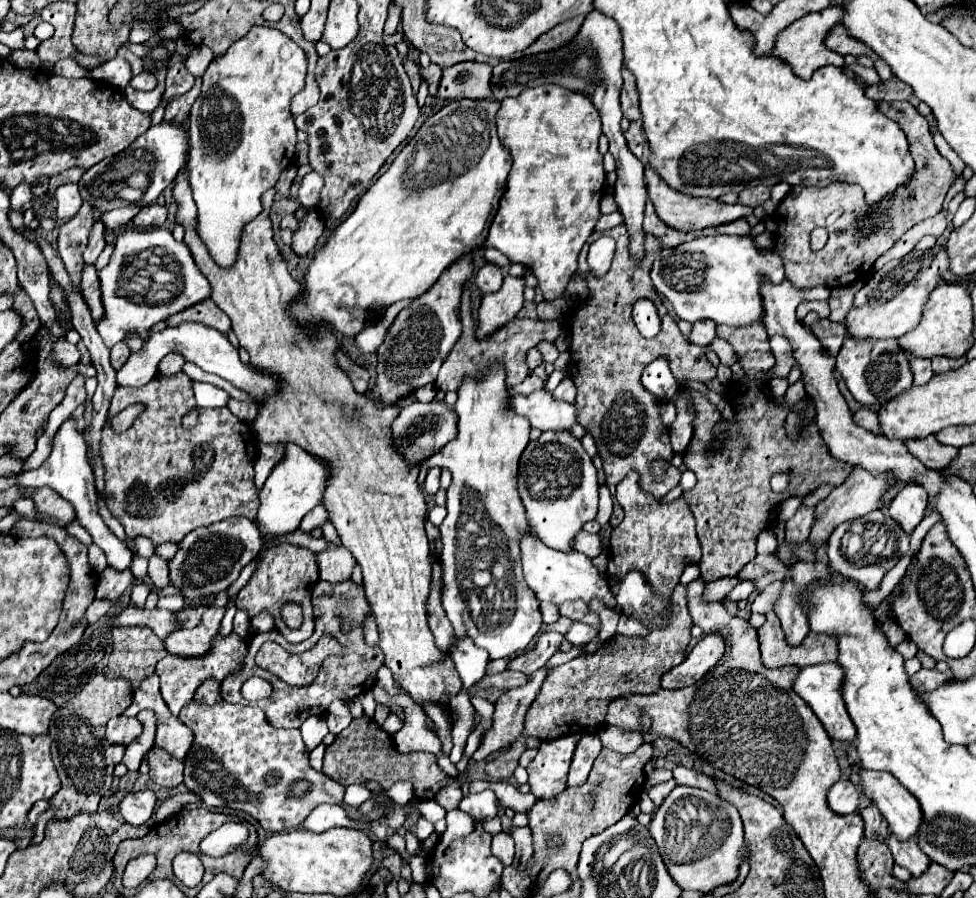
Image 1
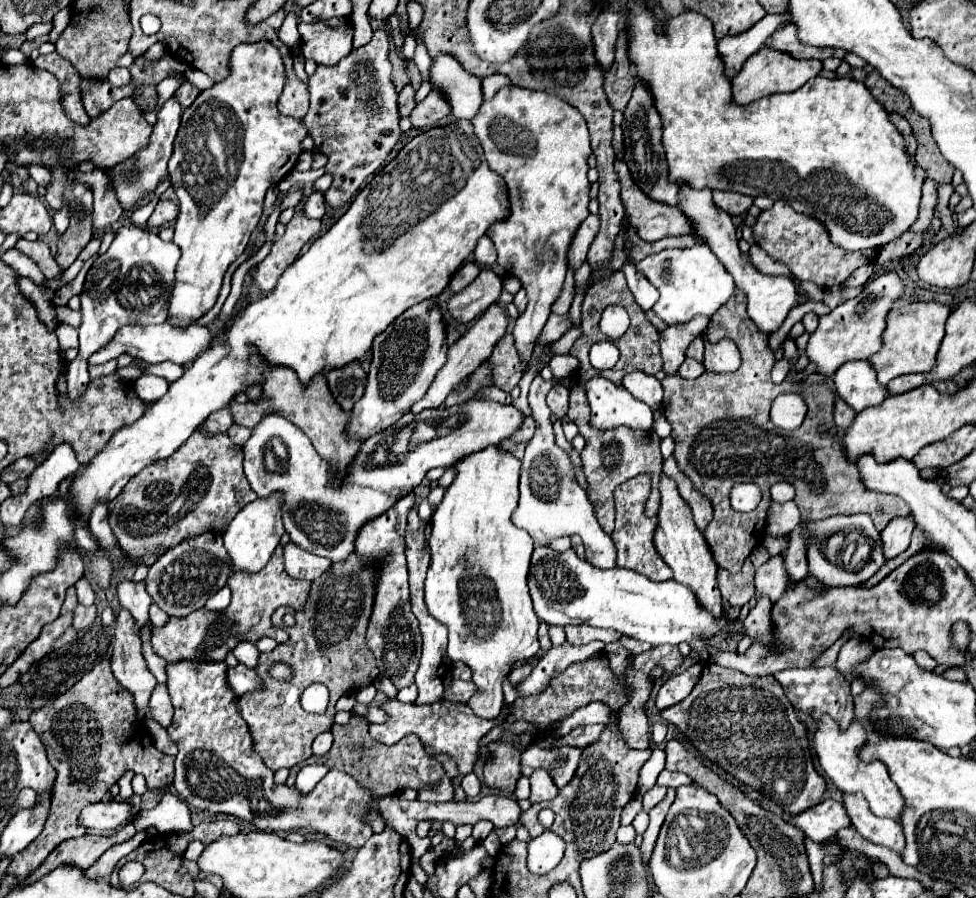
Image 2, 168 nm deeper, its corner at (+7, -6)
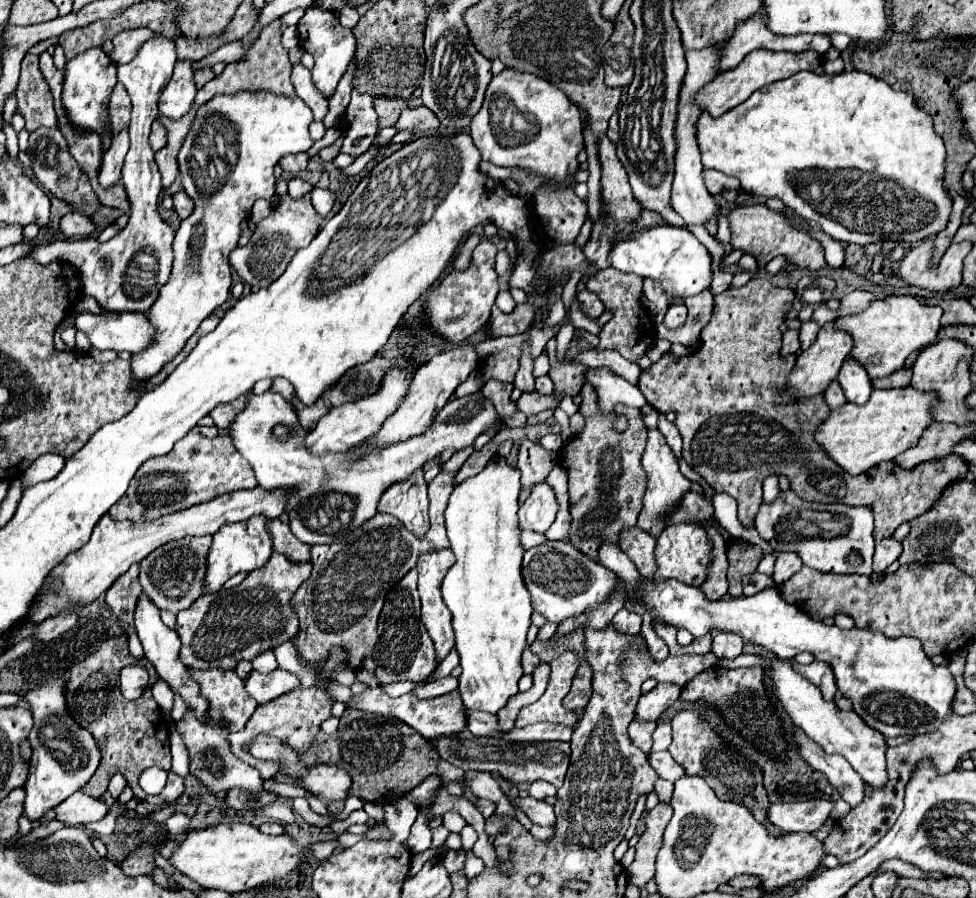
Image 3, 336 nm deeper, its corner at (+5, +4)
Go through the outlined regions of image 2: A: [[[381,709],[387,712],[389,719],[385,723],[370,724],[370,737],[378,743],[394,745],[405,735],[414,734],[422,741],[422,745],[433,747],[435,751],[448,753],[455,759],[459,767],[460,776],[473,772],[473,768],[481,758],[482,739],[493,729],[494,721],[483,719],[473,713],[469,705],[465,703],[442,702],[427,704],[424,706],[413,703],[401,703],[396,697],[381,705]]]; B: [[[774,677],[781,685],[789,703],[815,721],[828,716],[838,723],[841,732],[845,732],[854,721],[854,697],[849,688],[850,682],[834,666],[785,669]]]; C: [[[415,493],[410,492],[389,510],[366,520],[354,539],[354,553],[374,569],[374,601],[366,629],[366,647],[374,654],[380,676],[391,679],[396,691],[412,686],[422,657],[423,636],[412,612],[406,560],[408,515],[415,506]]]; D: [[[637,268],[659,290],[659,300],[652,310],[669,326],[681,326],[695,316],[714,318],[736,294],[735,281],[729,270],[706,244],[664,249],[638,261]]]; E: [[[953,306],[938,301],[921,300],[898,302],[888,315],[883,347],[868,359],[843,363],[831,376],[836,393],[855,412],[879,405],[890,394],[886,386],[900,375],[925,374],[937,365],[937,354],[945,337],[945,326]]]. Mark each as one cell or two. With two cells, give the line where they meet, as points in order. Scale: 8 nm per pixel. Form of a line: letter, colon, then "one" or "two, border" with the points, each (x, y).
A: one
B: one
C: one
D: one
E: two, border (867, 360), (876, 370), (876, 378), (885, 386)

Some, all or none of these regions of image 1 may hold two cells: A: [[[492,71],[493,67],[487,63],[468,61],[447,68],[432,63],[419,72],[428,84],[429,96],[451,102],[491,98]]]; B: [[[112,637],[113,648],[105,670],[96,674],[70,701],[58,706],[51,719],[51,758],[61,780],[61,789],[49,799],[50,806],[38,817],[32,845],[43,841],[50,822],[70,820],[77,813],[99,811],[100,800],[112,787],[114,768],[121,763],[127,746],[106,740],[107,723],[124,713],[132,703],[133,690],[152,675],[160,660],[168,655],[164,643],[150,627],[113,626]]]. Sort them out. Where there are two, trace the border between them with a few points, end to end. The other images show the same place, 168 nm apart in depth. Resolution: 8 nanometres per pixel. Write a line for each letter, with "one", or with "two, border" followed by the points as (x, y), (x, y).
A: two, border (443, 68), (435, 92), (436, 95)
B: two, border (104, 671), (104, 674), (111, 678), (123, 677), (133, 689)

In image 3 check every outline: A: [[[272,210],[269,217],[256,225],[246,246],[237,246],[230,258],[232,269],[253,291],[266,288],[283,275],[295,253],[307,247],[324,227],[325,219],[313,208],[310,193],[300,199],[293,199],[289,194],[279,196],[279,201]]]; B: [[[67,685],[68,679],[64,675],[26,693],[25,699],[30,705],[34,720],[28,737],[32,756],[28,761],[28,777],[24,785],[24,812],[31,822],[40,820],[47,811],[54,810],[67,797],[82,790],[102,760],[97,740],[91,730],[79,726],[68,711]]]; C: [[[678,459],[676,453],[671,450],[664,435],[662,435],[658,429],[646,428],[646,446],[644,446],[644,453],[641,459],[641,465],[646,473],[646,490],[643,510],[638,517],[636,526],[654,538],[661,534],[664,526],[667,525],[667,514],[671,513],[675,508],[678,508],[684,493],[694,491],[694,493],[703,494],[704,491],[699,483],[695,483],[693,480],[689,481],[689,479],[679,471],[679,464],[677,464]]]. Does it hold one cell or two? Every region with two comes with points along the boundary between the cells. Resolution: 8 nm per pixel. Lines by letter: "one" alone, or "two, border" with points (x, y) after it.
A: one
B: one
C: one

